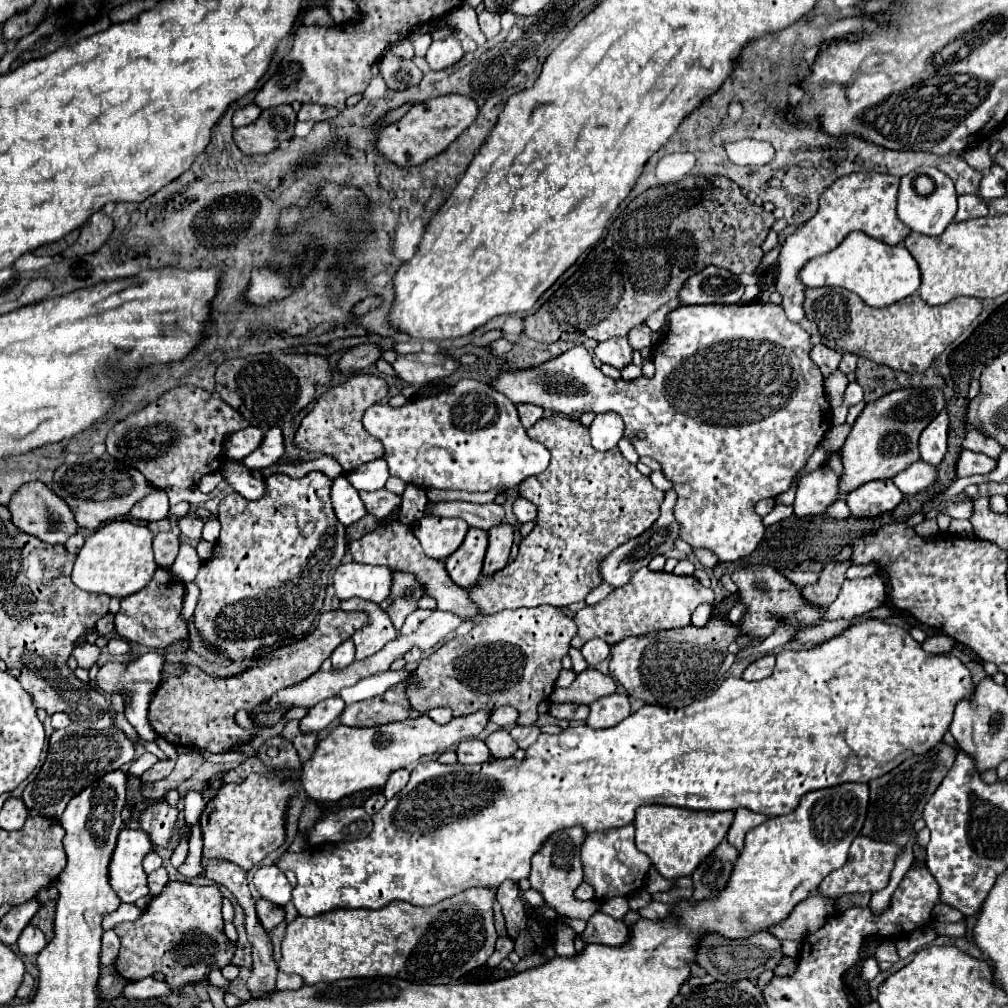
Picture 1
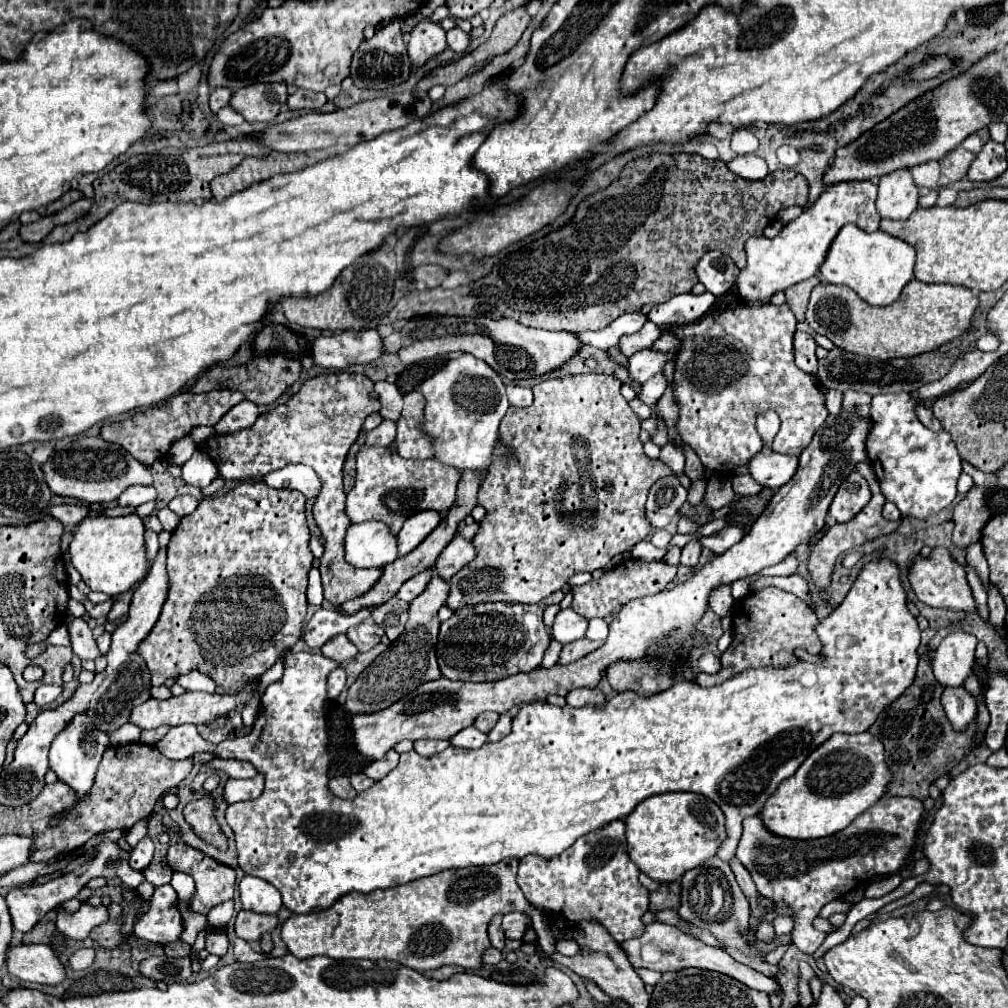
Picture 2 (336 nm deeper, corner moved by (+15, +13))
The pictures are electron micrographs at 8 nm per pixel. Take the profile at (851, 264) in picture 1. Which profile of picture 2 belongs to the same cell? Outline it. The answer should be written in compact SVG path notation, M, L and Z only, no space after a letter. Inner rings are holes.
M843 226L841 234L833 240L833 246L821 266L821 274L831 284L845 284L859 294L865 302L873 306L889 306L893 304L905 284L913 278L915 252L907 242L887 234L887 232L863 232L857 226Z

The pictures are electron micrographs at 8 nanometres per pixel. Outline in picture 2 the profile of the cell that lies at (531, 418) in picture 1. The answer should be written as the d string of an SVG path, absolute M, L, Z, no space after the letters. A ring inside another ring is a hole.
M507 386L507 396L513 406L529 406L533 402L533 392L531 388L521 388L521 386Z

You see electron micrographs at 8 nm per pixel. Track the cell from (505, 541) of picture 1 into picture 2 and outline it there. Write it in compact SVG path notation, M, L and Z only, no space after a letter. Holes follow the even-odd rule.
M455 536L445 550L439 554L437 562L435 562L435 570L439 572L441 578L451 580L451 576L455 576L465 564L469 564L475 558L475 548L469 540L465 540L463 536Z

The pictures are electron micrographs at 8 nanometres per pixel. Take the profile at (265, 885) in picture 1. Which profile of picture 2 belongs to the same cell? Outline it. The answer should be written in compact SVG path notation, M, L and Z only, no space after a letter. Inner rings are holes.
M243 876L239 882L241 890L241 902L245 910L257 912L257 914L277 914L281 908L281 894L275 886L269 886L269 882L255 878L255 876Z

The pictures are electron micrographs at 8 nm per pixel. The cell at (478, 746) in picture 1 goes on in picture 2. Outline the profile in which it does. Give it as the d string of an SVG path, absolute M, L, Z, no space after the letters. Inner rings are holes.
M417 740L413 744L415 752L421 756L433 756L437 752L443 752L449 746L449 740Z

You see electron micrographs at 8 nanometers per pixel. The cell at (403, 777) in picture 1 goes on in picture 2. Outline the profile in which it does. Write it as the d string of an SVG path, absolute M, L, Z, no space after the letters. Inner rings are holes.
M389 750L381 760L373 760L367 768L365 768L365 774L371 778L371 780L381 780L383 776L387 776L399 762L399 754L395 750Z

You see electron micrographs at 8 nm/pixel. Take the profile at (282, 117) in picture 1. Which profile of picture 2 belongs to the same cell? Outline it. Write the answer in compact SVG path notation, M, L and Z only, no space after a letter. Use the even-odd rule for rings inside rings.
M253 84L231 96L231 106L241 112L247 122L271 122L285 102L285 84Z

